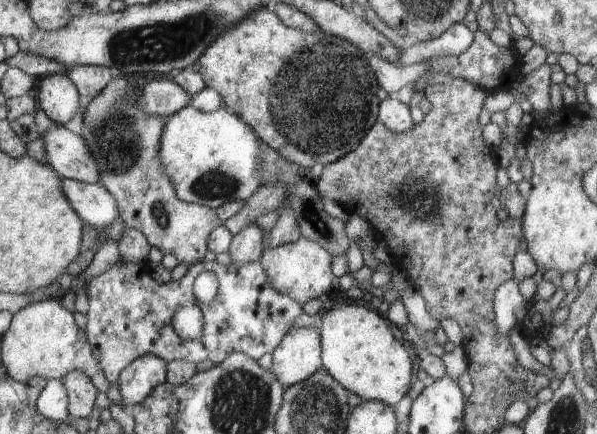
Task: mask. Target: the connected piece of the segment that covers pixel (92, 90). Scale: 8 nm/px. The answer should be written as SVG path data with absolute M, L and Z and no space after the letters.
M89 64L78 65L70 68L66 74L76 85L81 95L81 108L94 99L106 85L114 80L114 73L110 67L92 66Z

